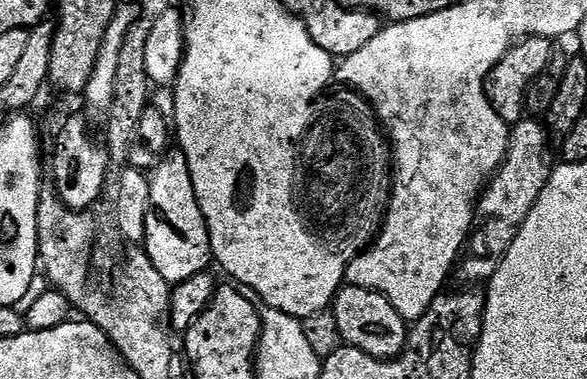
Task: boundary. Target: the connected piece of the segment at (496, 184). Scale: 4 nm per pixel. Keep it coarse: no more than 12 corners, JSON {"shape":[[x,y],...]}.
{"shape":[[510,126],[507,154],[477,202],[485,252],[457,277],[488,282],[551,178],[548,130]]}

